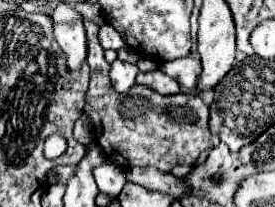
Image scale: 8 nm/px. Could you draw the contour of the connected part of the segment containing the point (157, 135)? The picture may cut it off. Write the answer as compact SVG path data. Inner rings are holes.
M84 19L88 35L88 65L90 85L86 91L84 113L94 127L94 141L102 147L108 161L118 163L124 169L154 165L168 173L176 165L194 165L198 155L210 147L208 129L208 105L198 95L158 95L156 91L134 85L128 93L120 95L110 85L110 65L100 61L104 49L98 43L98 25Z

